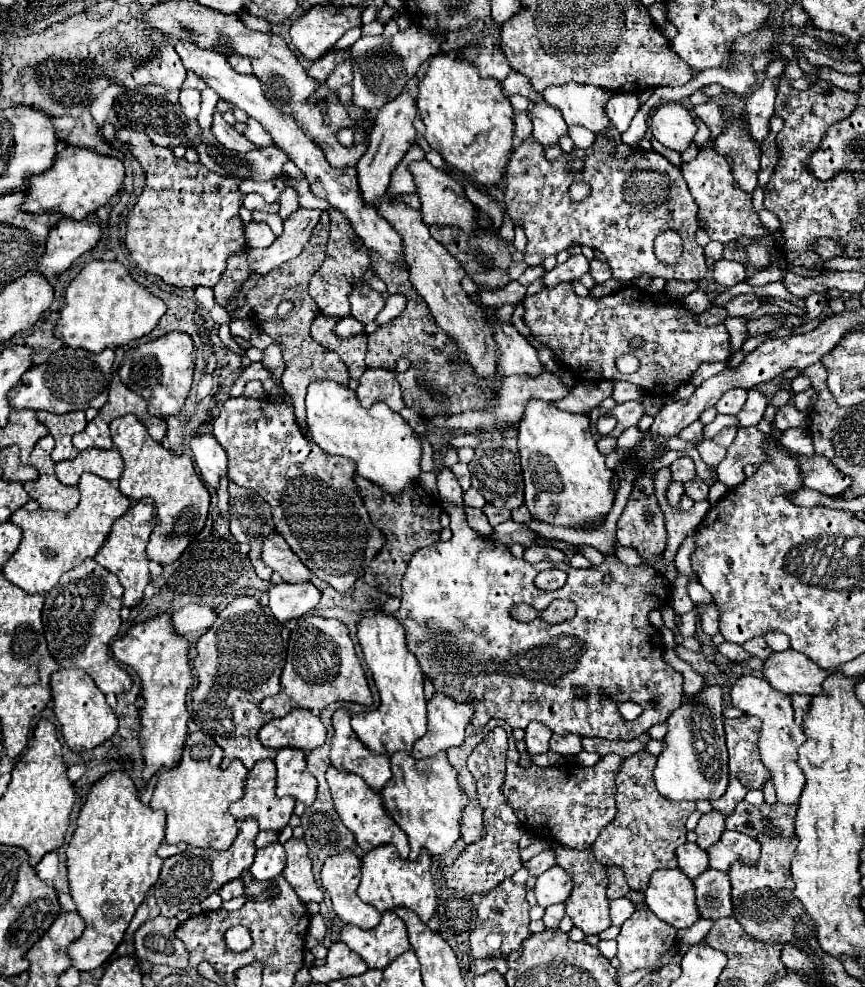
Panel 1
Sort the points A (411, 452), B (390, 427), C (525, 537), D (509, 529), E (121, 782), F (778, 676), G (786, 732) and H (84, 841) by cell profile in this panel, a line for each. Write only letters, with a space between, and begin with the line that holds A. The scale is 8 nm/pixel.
A B
C D
E H
F
G

